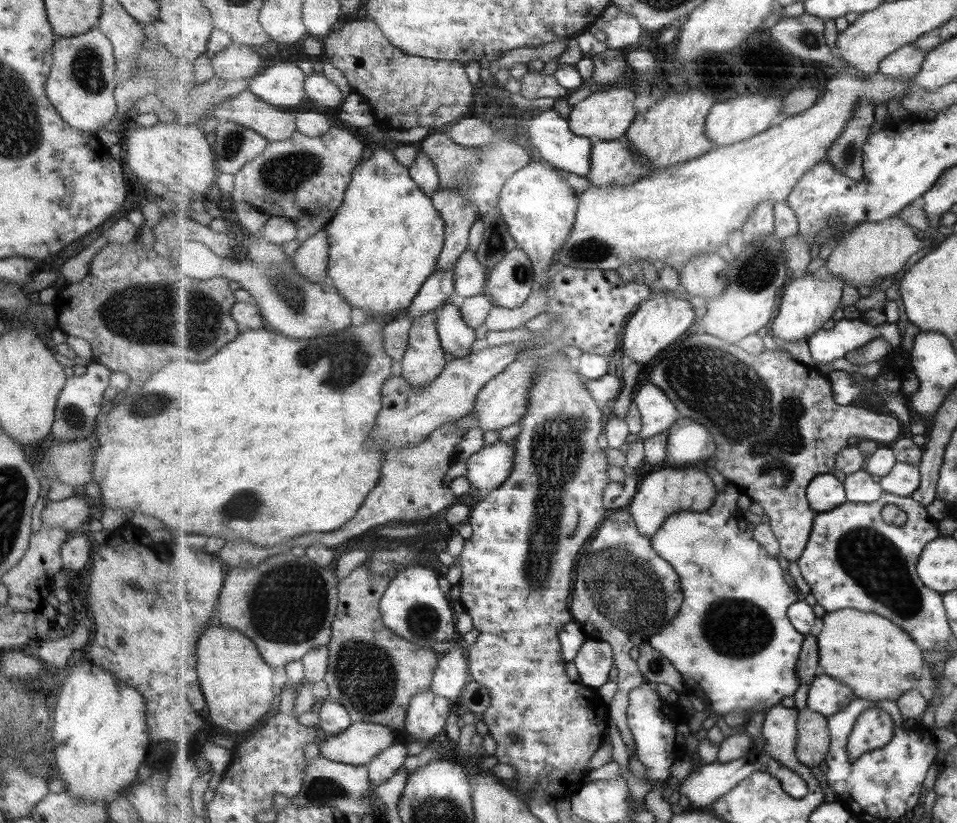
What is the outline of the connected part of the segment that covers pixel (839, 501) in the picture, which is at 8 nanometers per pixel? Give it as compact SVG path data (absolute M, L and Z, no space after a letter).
M832 473L821 474L808 486L808 499L817 514L829 512L848 501L846 484Z

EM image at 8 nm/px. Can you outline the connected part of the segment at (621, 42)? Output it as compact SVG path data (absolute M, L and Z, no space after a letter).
M620 10L617 18L606 23L604 30L607 35L605 43L608 48L625 48L631 44L637 44L643 36L643 27L636 16L630 12Z

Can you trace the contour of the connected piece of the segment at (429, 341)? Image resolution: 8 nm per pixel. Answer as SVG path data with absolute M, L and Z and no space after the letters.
M438 312L413 319L409 337L409 348L405 353L401 374L411 387L427 386L445 369L445 349L438 331Z

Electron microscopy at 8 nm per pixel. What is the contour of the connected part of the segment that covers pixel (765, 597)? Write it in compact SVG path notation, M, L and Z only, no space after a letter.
M728 482L709 510L675 513L652 538L661 558L671 563L677 574L681 574L685 602L677 619L659 635L653 636L650 643L681 672L687 691L721 716L737 709L744 713L755 712L759 706L765 711L771 710L780 704L782 698L793 697L802 683L797 665L806 637L796 630L788 618L789 608L800 600L800 596L785 580L784 561L773 558L760 542L750 536L750 532L739 530L742 512L737 502L743 492Z

